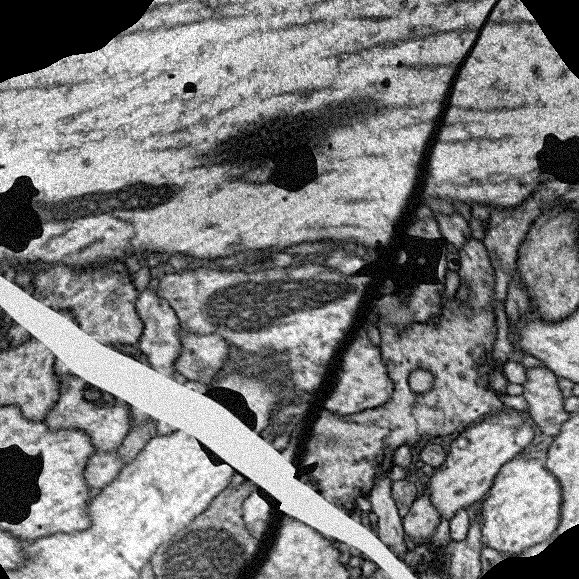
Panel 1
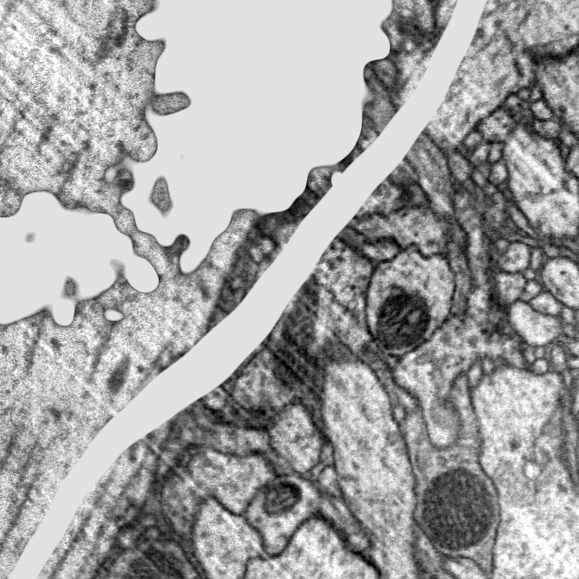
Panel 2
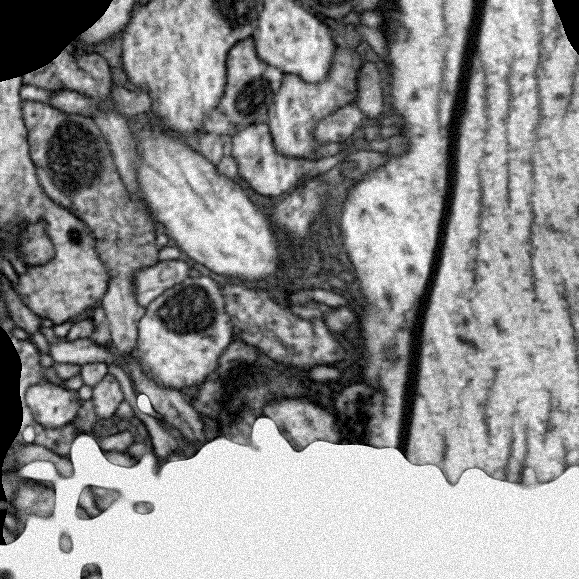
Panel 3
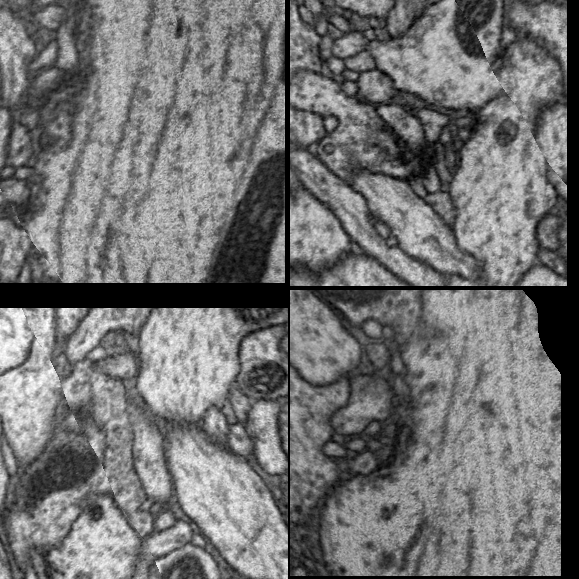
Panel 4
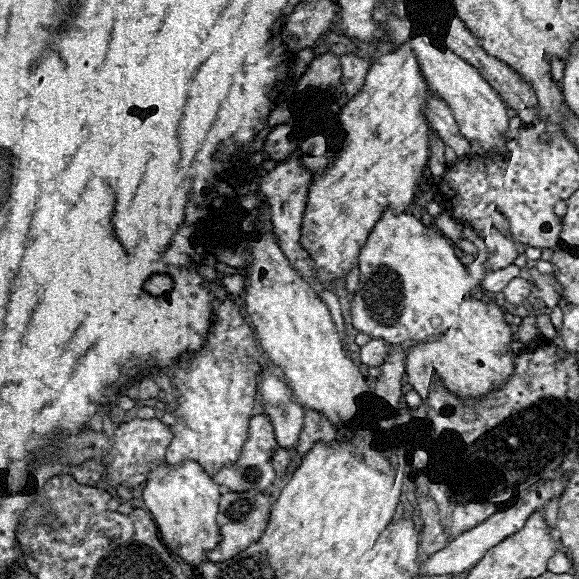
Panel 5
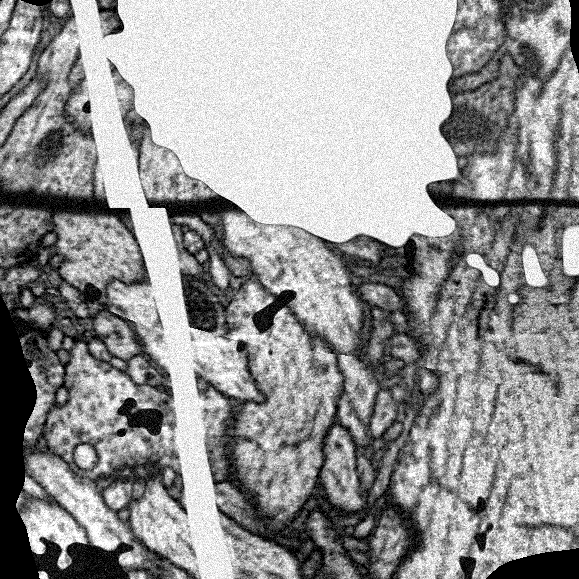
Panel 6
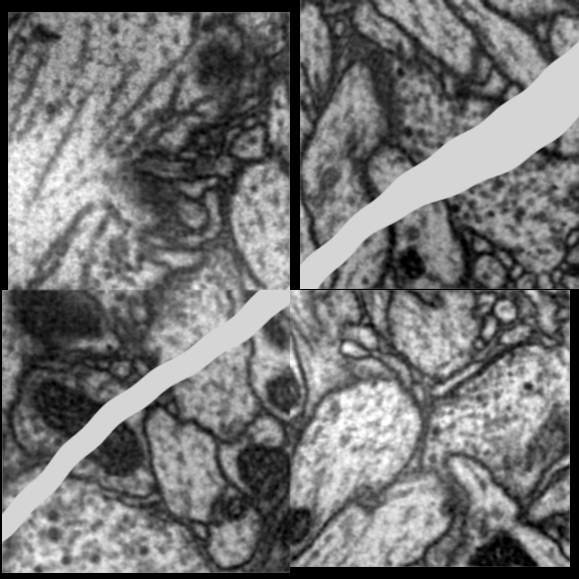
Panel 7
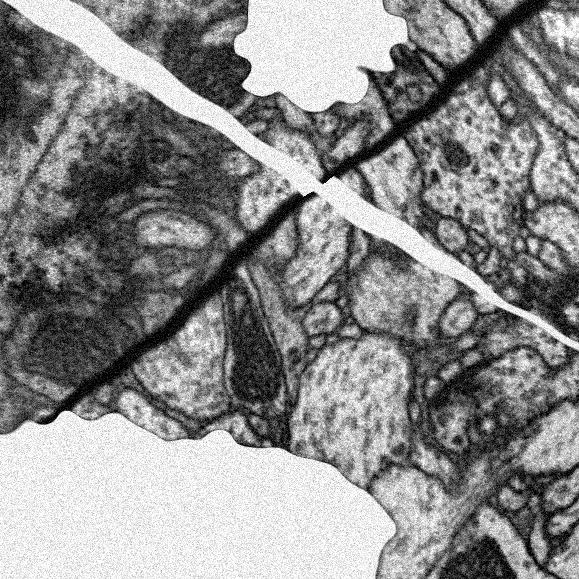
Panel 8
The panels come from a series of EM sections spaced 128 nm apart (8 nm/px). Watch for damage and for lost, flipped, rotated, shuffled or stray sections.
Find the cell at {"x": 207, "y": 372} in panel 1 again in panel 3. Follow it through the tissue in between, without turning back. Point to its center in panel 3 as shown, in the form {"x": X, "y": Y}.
{"x": 256, "y": 160}

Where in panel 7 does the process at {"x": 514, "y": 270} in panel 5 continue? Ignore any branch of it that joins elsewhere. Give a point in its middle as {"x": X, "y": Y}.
{"x": 491, "y": 326}

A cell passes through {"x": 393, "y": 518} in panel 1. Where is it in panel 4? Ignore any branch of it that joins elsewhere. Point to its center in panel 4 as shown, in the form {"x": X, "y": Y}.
{"x": 457, "y": 52}

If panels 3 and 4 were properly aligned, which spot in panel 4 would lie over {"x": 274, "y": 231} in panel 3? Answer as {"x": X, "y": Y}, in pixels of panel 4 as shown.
{"x": 268, "y": 507}

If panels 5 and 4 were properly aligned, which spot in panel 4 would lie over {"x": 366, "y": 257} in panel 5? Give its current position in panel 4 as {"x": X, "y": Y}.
{"x": 496, "y": 46}

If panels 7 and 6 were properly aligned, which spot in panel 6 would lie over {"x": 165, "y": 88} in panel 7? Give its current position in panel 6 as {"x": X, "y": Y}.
{"x": 485, "y": 438}

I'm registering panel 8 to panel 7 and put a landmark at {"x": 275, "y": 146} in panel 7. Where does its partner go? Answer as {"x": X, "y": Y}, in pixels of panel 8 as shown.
{"x": 299, "y": 149}

